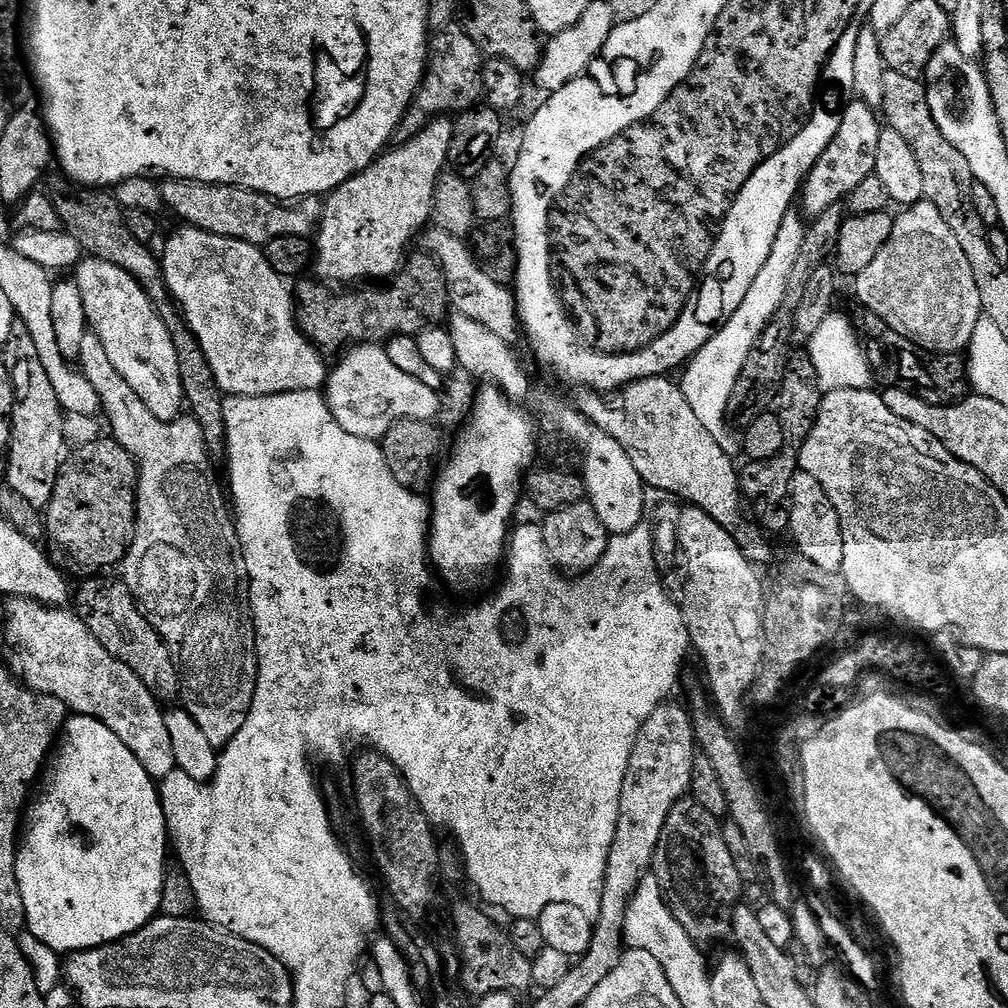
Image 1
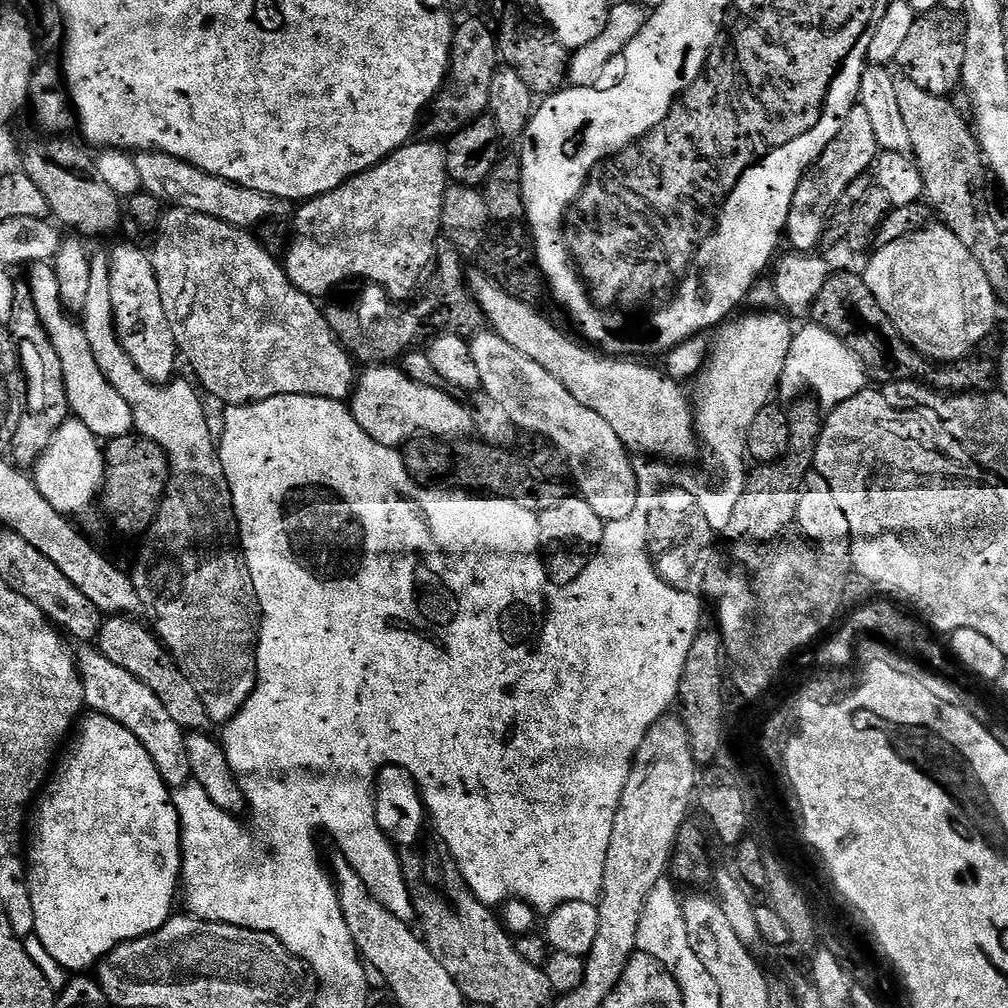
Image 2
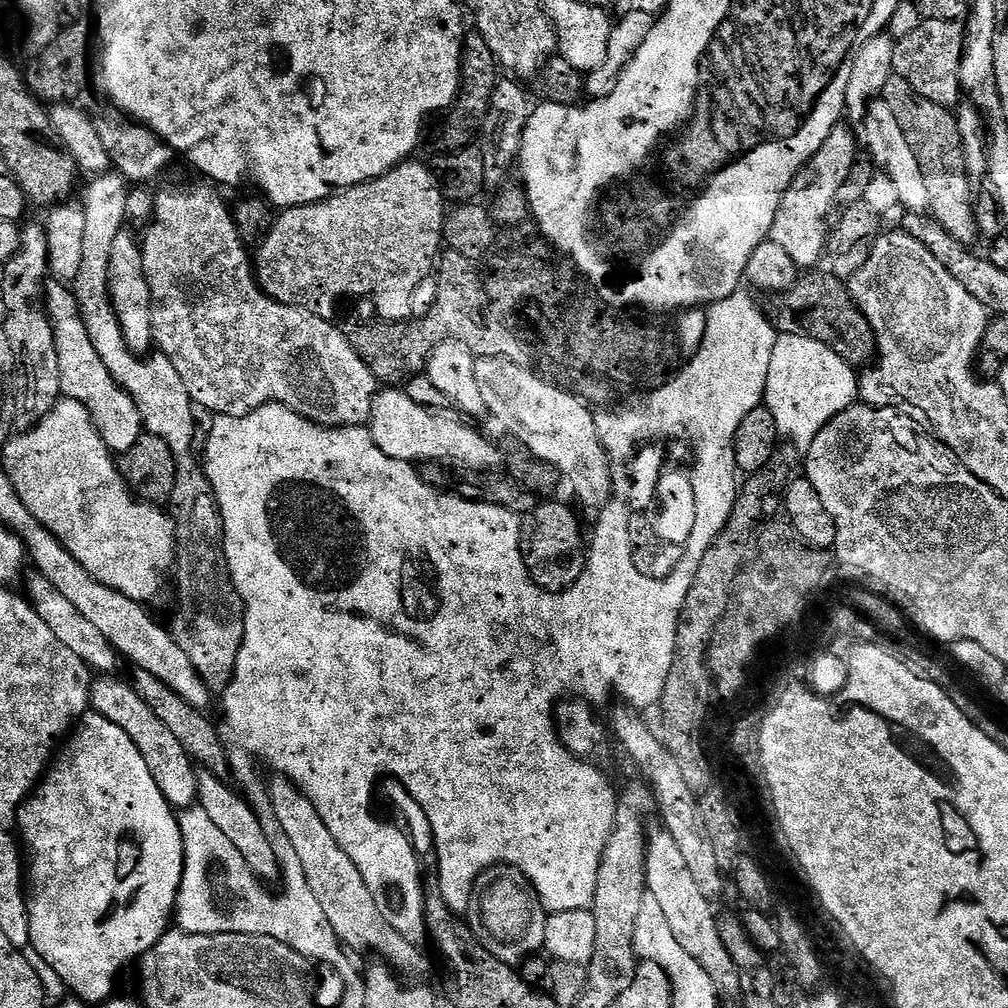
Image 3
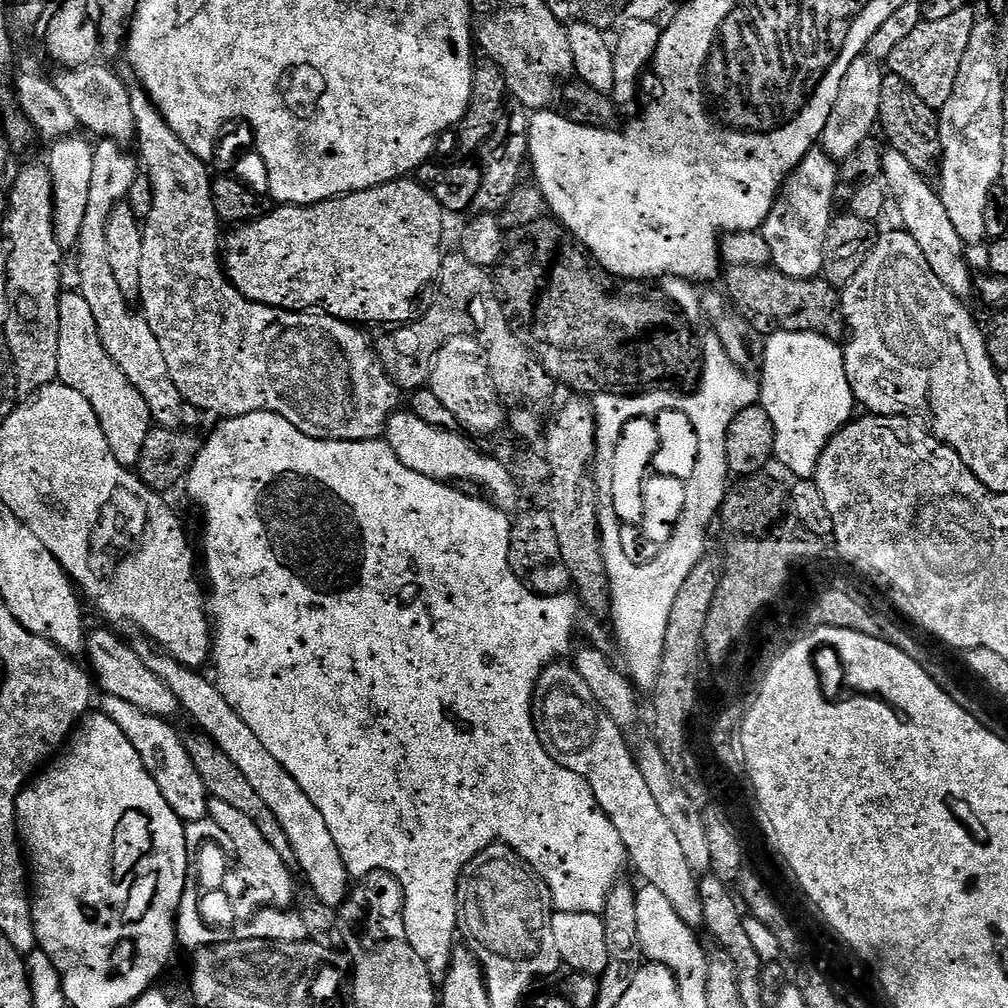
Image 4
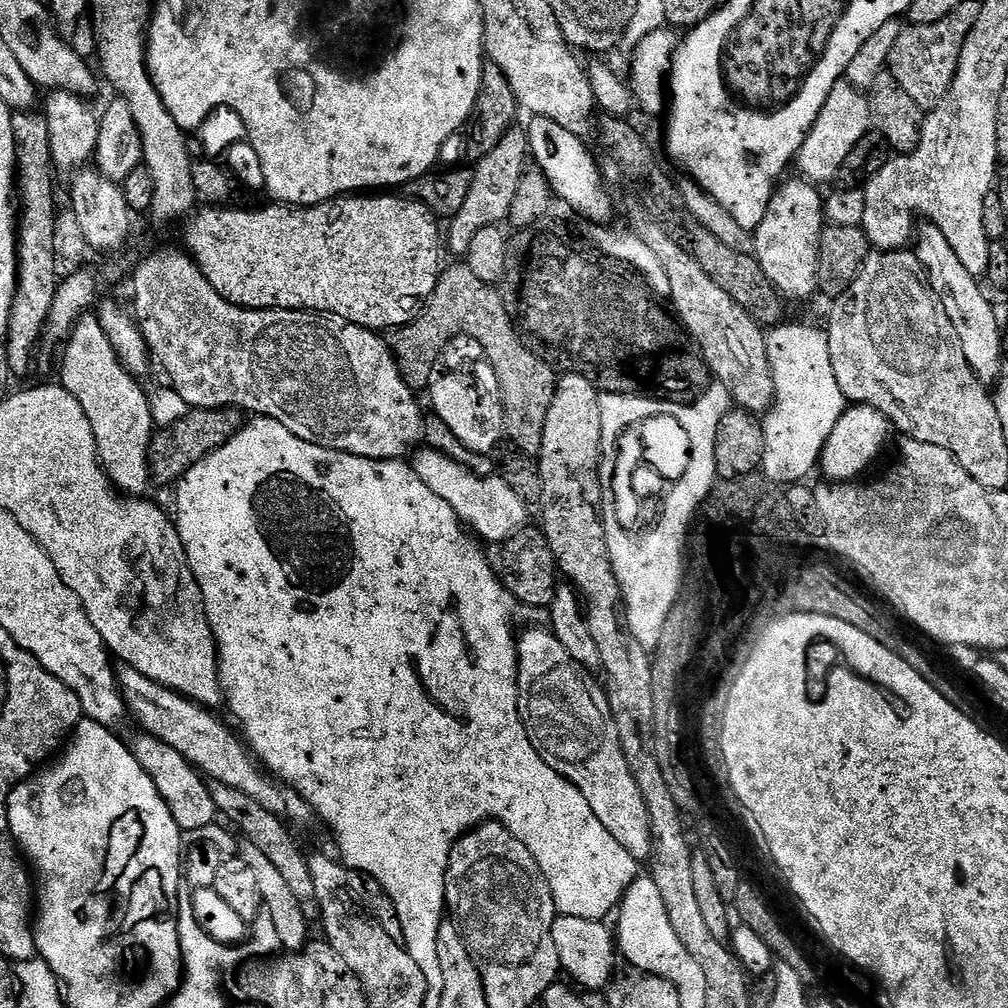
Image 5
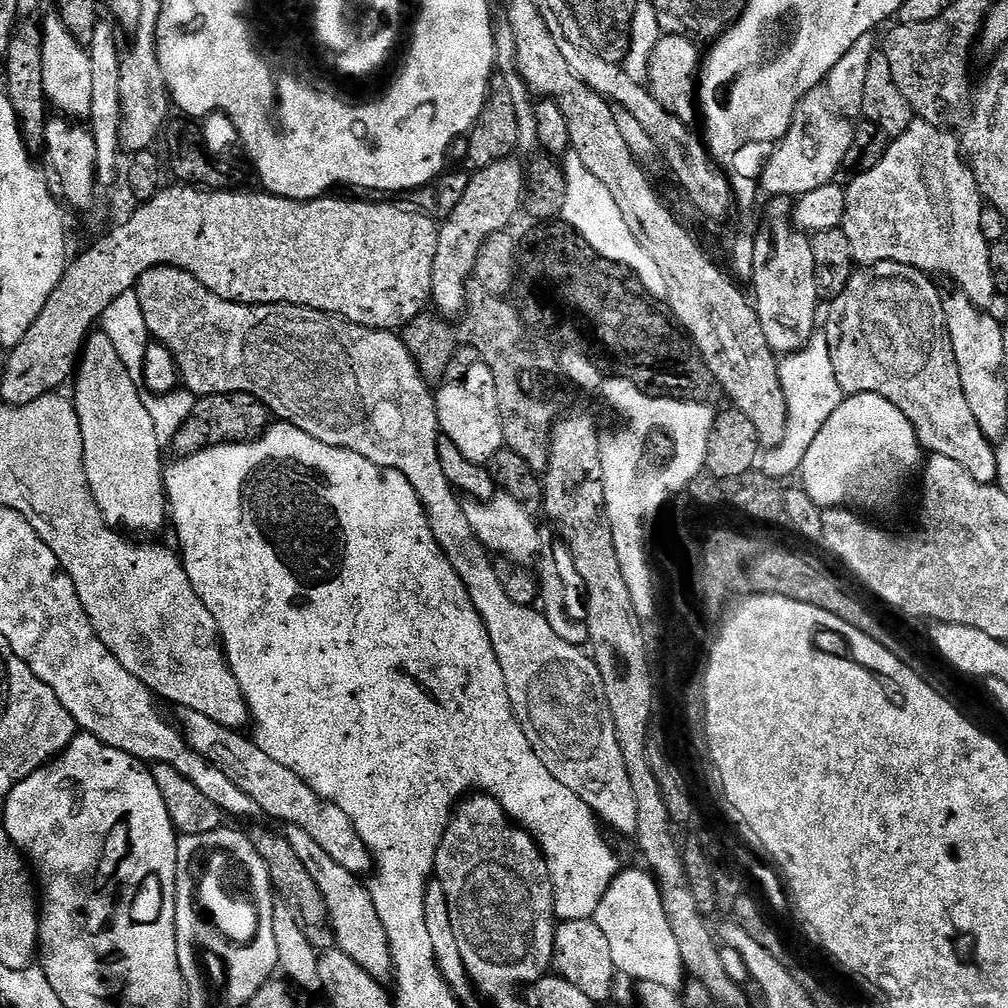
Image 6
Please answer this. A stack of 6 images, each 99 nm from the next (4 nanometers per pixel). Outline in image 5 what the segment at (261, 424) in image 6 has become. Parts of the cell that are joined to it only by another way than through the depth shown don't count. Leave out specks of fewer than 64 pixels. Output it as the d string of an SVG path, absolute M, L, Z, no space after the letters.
M198 408L187 413L189 416L173 419L172 423L161 427L152 437L148 448L148 470L153 481L175 485L202 458L214 450L226 446L234 434L238 434L246 423L245 413L239 408Z

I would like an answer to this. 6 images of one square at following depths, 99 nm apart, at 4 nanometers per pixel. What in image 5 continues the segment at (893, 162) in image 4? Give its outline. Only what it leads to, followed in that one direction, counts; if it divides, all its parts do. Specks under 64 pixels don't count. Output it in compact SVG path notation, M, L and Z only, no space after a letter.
M925 223L923 227L915 237L914 251L928 275L928 285L934 290L934 294L938 294L942 306L946 306L946 314L950 314L950 322L954 322L954 330L958 330L962 354L966 354L966 362L970 362L976 377L985 386L995 385L1002 376L1000 355L1004 352L1004 344L1000 341L1000 320L996 317L987 294L980 289L981 281L970 274L966 266L962 266L962 261L958 259L958 254L954 254L950 242L946 242L946 238L933 224Z

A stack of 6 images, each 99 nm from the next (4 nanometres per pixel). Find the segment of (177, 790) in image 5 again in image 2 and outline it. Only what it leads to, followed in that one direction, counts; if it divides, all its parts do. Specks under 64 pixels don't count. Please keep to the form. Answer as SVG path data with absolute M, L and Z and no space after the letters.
M99 650L84 652L80 658L78 656L78 675L84 687L85 705L95 715L105 716L124 726L138 740L141 746L144 747L146 754L149 755L153 766L157 770L157 774L164 780L169 789L179 790L183 784L189 783L188 755L184 752L185 733L161 710L160 703L156 701L154 694L150 694L146 690L144 684L138 682L129 672L122 670L120 666L114 666Z

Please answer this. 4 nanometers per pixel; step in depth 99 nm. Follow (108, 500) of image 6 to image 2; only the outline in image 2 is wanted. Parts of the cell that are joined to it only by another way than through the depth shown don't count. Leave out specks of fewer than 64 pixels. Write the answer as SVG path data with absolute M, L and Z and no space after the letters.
M51 263L33 264L27 269L28 291L31 305L36 309L41 326L44 327L49 343L52 344L57 358L60 360L60 376L63 379L65 398L71 415L81 420L96 435L97 440L107 442L119 436L129 435L133 431L132 411L122 396L115 392L110 382L102 374L94 354L90 350L90 342L86 342L86 334L79 323L68 318L69 313L60 301L58 280L55 267Z

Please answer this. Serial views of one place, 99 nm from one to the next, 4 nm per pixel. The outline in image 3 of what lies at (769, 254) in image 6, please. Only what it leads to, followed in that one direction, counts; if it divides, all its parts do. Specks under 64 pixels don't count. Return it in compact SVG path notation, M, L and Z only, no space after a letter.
M837 126L830 130L830 138L822 142L822 150L811 156L800 168L800 173L790 182L778 214L774 214L771 239L790 254L800 270L812 270L825 259L830 231L828 215L834 212L838 189L850 174L850 166L858 158L858 136L851 127Z

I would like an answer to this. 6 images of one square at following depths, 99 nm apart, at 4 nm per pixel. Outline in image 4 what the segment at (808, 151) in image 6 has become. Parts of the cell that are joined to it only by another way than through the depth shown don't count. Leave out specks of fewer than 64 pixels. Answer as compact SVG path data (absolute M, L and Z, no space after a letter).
M867 54L850 62L850 70L846 70L846 78L842 78L838 98L830 110L830 118L822 137L822 147L833 160L844 160L859 144L866 142L875 133L872 131L877 131L885 75L885 69Z

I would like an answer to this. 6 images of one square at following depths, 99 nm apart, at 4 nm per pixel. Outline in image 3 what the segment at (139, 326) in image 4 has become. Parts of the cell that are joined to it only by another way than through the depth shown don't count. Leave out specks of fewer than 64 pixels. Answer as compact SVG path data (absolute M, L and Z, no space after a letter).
M115 170L102 172L91 177L88 189L84 192L82 203L86 214L86 230L82 237L82 266L78 269L78 278L74 281L74 291L78 298L78 306L82 318L86 322L88 342L94 346L96 356L102 358L106 370L130 394L130 398L138 406L138 414L143 431L149 436L162 438L166 446L176 459L176 481L170 501L170 515L176 523L176 563L174 565L174 588L180 595L180 609L172 616L170 631L172 637L186 650L186 658L194 664L194 670L206 686L213 693L223 693L232 681L234 666L238 662L238 650L242 646L244 637L244 606L240 603L240 596L236 587L228 577L228 563L224 557L224 523L220 517L220 508L216 504L216 495L212 493L210 482L206 478L201 461L192 457L192 443L196 440L196 416L194 405L186 385L178 370L174 370L174 362L166 358L163 352L156 350L148 355L140 355L130 350L122 328L116 317L116 311L110 298L110 246L114 246L114 238L125 231L126 228L126 198L128 197L129 183Z

